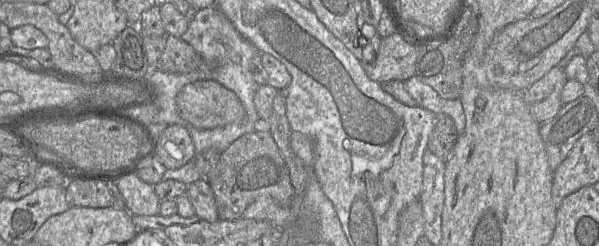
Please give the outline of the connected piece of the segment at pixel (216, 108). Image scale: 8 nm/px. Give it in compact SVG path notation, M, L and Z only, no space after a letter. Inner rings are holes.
M214 80L185 85L176 97L179 116L198 129L239 123L246 116L235 93Z

